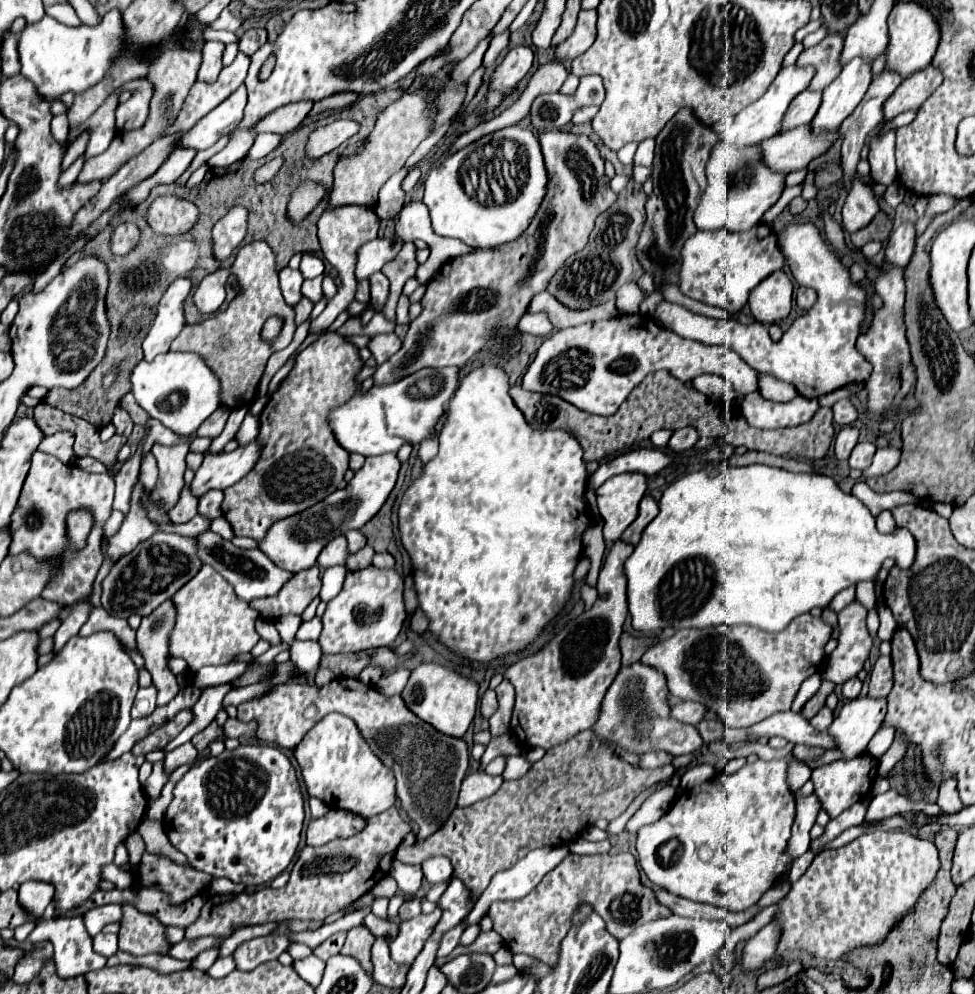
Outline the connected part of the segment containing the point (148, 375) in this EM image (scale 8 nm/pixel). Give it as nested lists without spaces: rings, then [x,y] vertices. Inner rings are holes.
[[[162,353],[154,361],[140,361],[132,371],[132,393],[138,405],[180,437],[194,435],[220,407],[220,379],[196,353]]]

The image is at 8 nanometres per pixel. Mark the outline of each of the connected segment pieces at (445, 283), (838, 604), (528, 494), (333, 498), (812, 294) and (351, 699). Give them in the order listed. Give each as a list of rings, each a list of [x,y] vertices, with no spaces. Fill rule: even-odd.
[[[544,131],[540,145],[548,169],[548,197],[540,213],[524,231],[524,237],[496,249],[478,249],[472,255],[450,259],[428,283],[422,299],[424,311],[410,323],[400,353],[390,357],[374,373],[374,383],[392,383],[424,367],[462,367],[486,343],[486,333],[494,327],[514,329],[526,315],[532,297],[544,291],[564,261],[584,249],[594,221],[614,201],[616,193],[608,187],[604,161],[596,145],[568,131]],[[568,165],[590,165],[590,183],[582,183]]]
[[[850,585],[848,589],[840,591],[840,593],[838,593],[838,595],[832,599],[830,607],[832,607],[836,613],[840,613],[840,609],[844,609],[846,605],[850,605],[850,603],[854,601],[854,591],[856,591],[856,585]]]
[[[490,365],[486,369],[476,369],[458,387],[454,397],[448,403],[448,421],[440,433],[440,449],[434,459],[430,459],[424,467],[418,479],[410,483],[406,493],[400,499],[398,507],[398,531],[400,531],[400,543],[410,555],[412,563],[412,577],[414,577],[414,589],[418,595],[418,607],[428,617],[430,625],[428,631],[442,643],[446,649],[450,649],[456,655],[462,655],[470,661],[478,663],[490,663],[498,657],[506,657],[508,653],[522,653],[530,643],[538,639],[538,635],[544,631],[544,627],[564,609],[568,603],[572,589],[574,589],[574,569],[580,561],[580,553],[584,549],[582,535],[590,527],[590,517],[586,513],[586,501],[584,501],[584,483],[588,479],[588,471],[582,459],[582,447],[580,443],[562,429],[556,431],[538,431],[532,429],[520,409],[514,405],[512,397],[508,395],[508,377],[500,365]]]
[[[384,453],[382,457],[368,457],[362,469],[354,473],[352,481],[344,489],[334,491],[330,497],[326,497],[324,501],[316,503],[314,507],[306,509],[296,517],[278,521],[272,527],[272,531],[268,531],[268,537],[260,543],[260,551],[266,553],[280,569],[286,569],[292,573],[314,567],[320,549],[332,537],[344,535],[350,529],[366,525],[380,511],[390,491],[394,489],[398,469],[400,469],[400,461],[396,453]]]
[[[798,289],[796,291],[796,303],[800,309],[804,309],[804,311],[810,309],[814,305],[814,301],[816,301],[816,291],[812,291],[812,289]]]
[[[338,677],[324,687],[302,685],[302,683],[282,683],[260,699],[238,705],[238,721],[256,721],[256,739],[266,743],[276,743],[284,749],[294,749],[302,737],[328,713],[342,713],[350,717],[360,735],[368,741],[380,761],[392,769],[396,777],[396,793],[402,801],[402,809],[420,825],[418,839],[430,837],[456,807],[456,793],[460,791],[460,781],[466,777],[468,769],[468,747],[462,739],[442,737],[428,723],[420,721],[410,709],[406,709],[400,695],[386,697],[370,685],[358,679]]]

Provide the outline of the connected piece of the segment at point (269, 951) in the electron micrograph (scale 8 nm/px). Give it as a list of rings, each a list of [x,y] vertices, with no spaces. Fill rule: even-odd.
[[[272,933],[268,937],[258,937],[258,939],[252,939],[244,945],[240,945],[234,953],[234,959],[236,959],[236,965],[240,971],[252,971],[260,963],[278,959],[284,951],[288,951],[288,947],[292,943],[294,943],[294,939],[290,939],[288,935]]]

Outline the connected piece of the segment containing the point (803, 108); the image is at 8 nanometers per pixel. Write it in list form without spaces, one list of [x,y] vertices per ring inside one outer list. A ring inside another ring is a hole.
[[[804,91],[800,93],[800,97],[796,97],[796,101],[792,101],[786,117],[784,117],[784,129],[792,129],[792,127],[800,127],[812,121],[812,117],[816,115],[816,109],[820,107],[822,101],[822,91]]]

